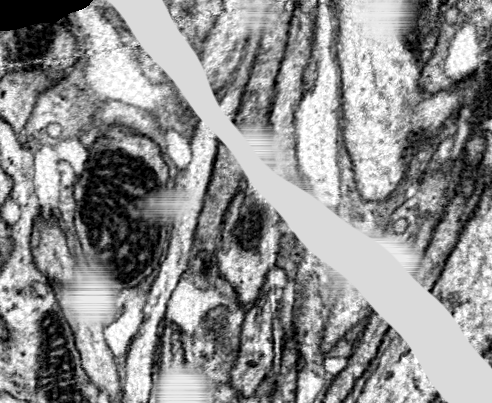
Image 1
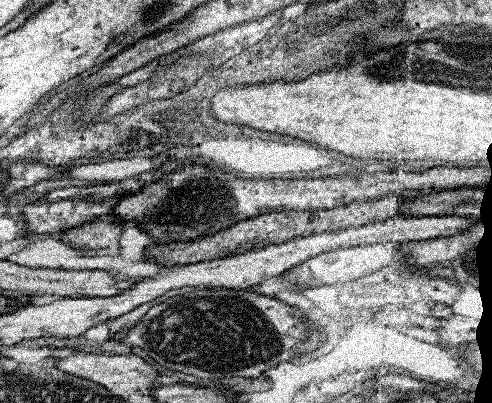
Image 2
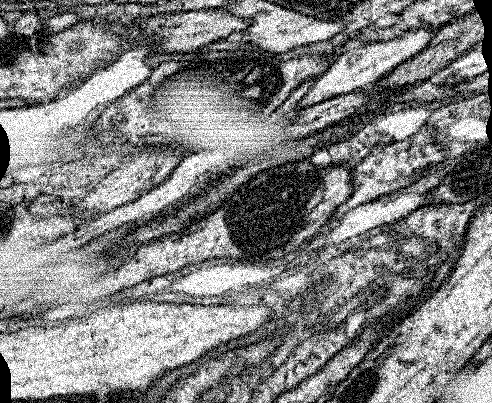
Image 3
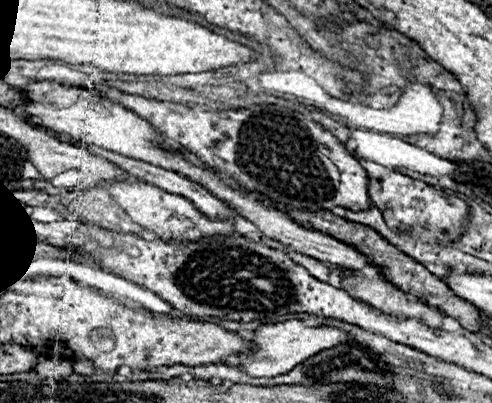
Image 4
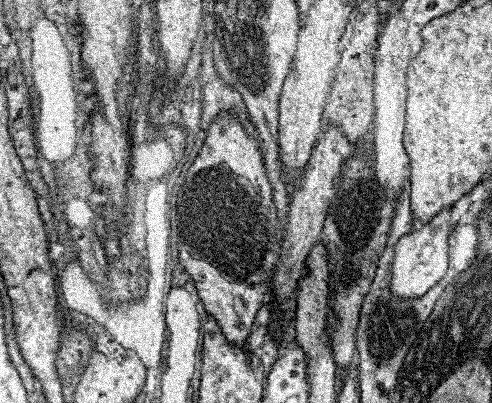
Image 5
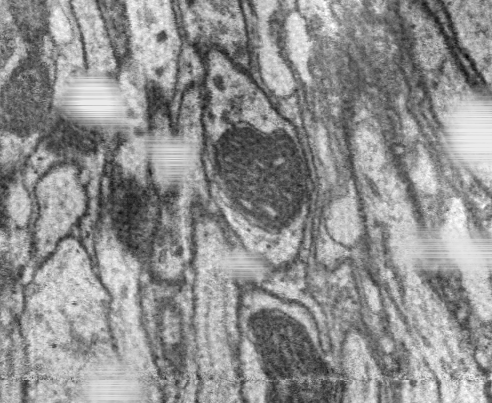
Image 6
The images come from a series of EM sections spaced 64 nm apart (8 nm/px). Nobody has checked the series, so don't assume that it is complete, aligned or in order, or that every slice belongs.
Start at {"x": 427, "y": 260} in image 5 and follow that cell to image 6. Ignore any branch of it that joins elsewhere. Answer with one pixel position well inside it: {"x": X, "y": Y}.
{"x": 62, "y": 201}

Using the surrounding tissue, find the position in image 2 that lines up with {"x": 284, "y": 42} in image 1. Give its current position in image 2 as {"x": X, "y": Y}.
{"x": 354, "y": 206}

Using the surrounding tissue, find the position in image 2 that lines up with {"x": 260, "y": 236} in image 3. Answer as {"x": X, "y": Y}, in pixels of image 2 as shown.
{"x": 211, "y": 184}

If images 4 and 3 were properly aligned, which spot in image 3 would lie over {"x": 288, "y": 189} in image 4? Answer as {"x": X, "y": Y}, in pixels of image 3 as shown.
{"x": 275, "y": 181}

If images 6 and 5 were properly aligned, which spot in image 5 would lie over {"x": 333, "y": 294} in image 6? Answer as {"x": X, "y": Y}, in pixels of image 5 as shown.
{"x": 186, "y": 89}

